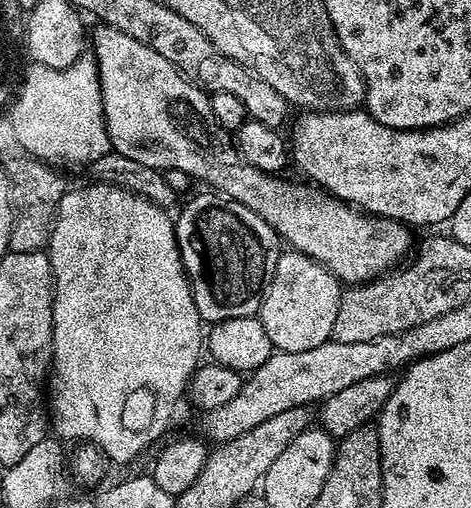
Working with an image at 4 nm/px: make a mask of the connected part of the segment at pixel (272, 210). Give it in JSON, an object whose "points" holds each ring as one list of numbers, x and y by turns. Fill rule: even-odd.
{"points":[[100,24,93,32,91,29,90,52,100,71,111,151,126,154,142,166,185,171,193,181,201,180,229,200,242,202,260,215,291,251,314,258,345,285,375,280,393,271,396,260,403,261,409,255,413,247,409,225,354,208,311,183,291,184,246,163,233,137,217,124,209,93,166,62,158,50,122,34,122,30]]}

